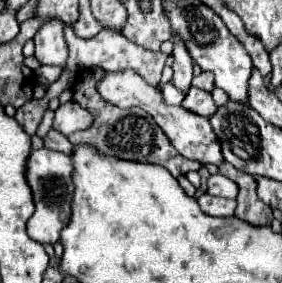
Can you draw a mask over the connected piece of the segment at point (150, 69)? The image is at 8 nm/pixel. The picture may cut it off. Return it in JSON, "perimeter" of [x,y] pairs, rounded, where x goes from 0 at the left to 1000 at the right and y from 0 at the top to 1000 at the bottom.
{"perimeter":[[[234,92],[227,99],[227,134],[234,134],[234,155],[241,155],[241,212],[234,212],[234,233],[227,247],[248,247],[248,254],[284,254],[298,240],[369,240],[369,247],[447,247],[447,240],[468,240],[475,254],[489,254],[525,297],[546,297],[560,304],[567,297],[567,269],[574,269],[574,240],[589,226],[589,191],[574,184],[532,184],[518,170],[496,170],[496,163],[475,163],[468,148],[447,148],[447,134],[433,134],[433,120],[404,113],[404,106],[362,106],[348,127],[319,134],[319,141],[291,141],[291,134],[270,134],[262,113]]]}

